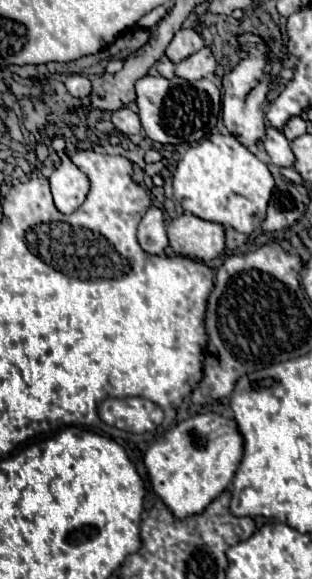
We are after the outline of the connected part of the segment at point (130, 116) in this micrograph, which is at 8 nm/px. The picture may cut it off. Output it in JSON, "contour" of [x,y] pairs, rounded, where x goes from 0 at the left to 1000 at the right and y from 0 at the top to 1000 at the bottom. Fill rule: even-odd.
{"contour":[[[407,185],[394,188],[375,188],[356,195],[356,209],[369,216],[375,226],[388,226],[394,233],[433,233],[446,230],[452,223],[452,212],[446,212],[446,199]]]}

